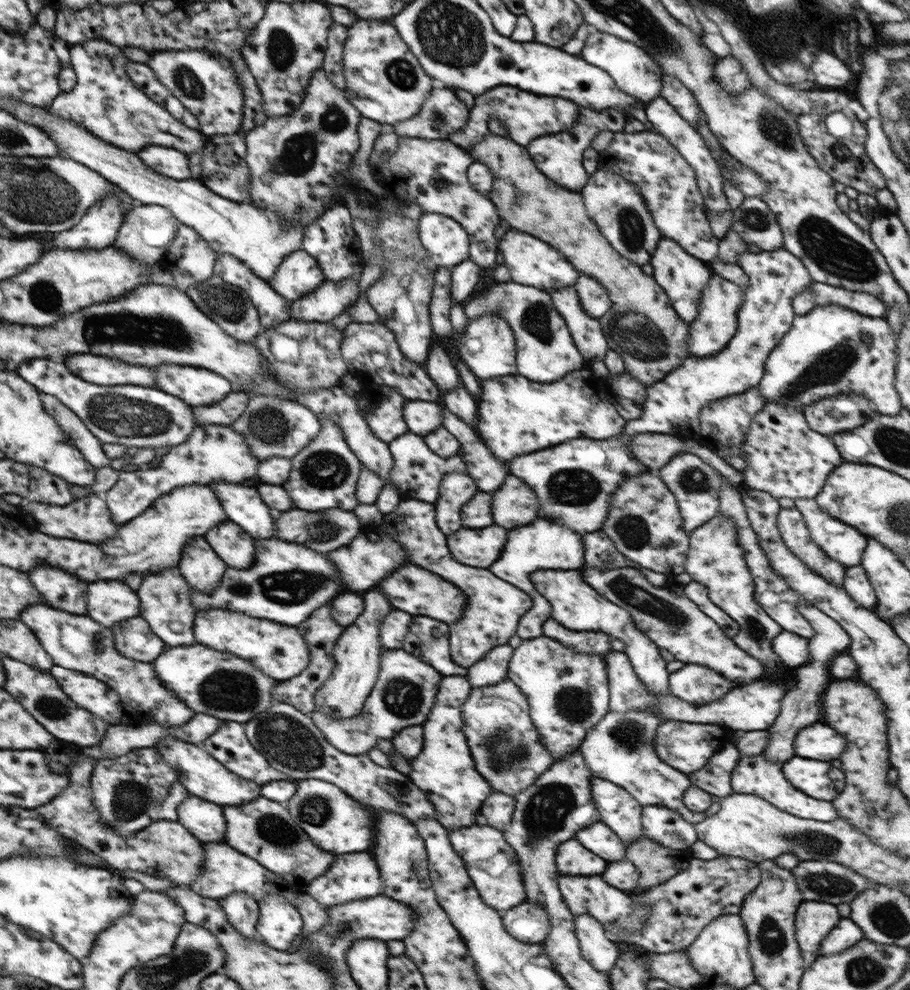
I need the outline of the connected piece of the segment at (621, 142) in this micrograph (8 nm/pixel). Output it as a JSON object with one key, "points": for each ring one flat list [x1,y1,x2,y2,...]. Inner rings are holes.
{"points":[[653,131,616,132,610,146,599,153,600,158,604,164,598,163,598,169,620,174,638,189,663,238,671,238,688,254,708,264,716,261,719,239,712,233,707,220,705,200,699,191,694,169,664,136]]}

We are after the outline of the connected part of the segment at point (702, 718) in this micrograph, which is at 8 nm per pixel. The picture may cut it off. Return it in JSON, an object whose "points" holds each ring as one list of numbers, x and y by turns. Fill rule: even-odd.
{"points":[[758,680,754,684,748,684,748,686,742,686,742,688,734,688,723,698,714,702,708,702,708,704,702,704,702,706,688,704,685,700,676,698,674,694,666,694,664,698,657,702,657,712,666,721,718,724,730,726,734,730,766,730,768,726,772,726,772,722,780,714,780,702,782,702,784,694,786,694,784,682]]}

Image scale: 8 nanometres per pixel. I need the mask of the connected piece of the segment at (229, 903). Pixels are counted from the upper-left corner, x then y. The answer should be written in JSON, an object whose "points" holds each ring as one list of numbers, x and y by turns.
{"points":[[235,892,218,901,223,906,227,921,238,932,248,938,259,940,255,927,260,916,259,904,249,894]]}

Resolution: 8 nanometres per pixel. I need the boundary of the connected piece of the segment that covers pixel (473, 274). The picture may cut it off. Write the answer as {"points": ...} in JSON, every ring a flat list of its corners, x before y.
{"points":[[468,258,450,269,453,304,462,304,464,300,468,300,468,298,476,292,482,268]]}

